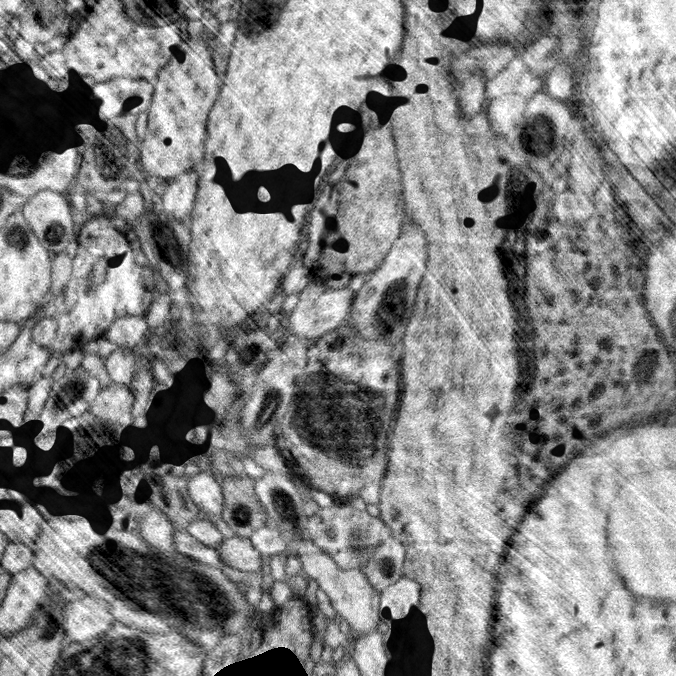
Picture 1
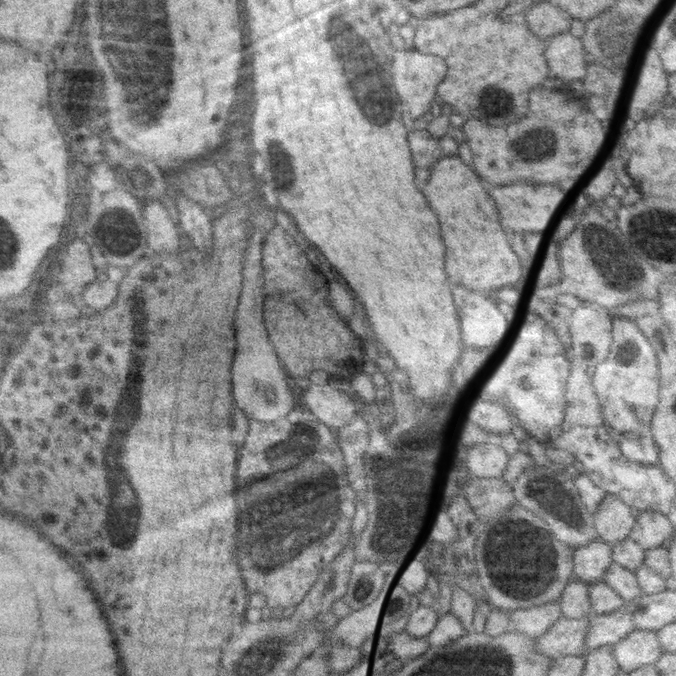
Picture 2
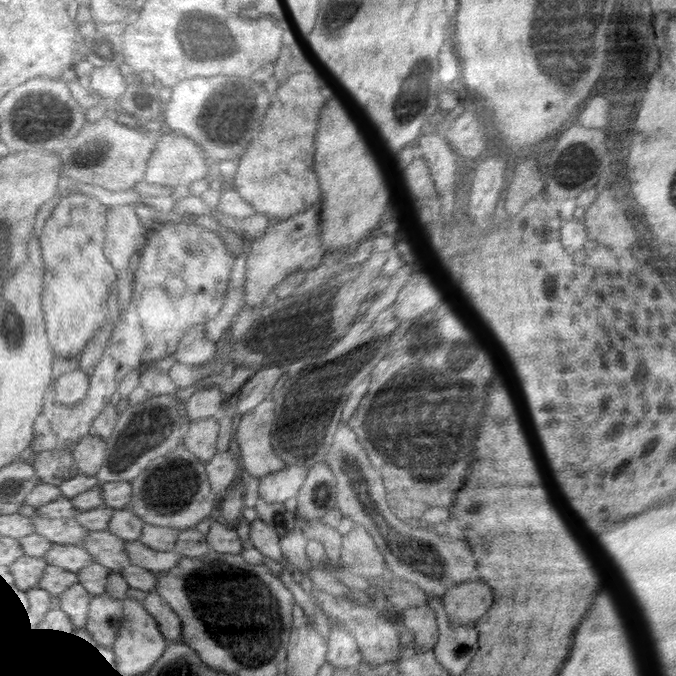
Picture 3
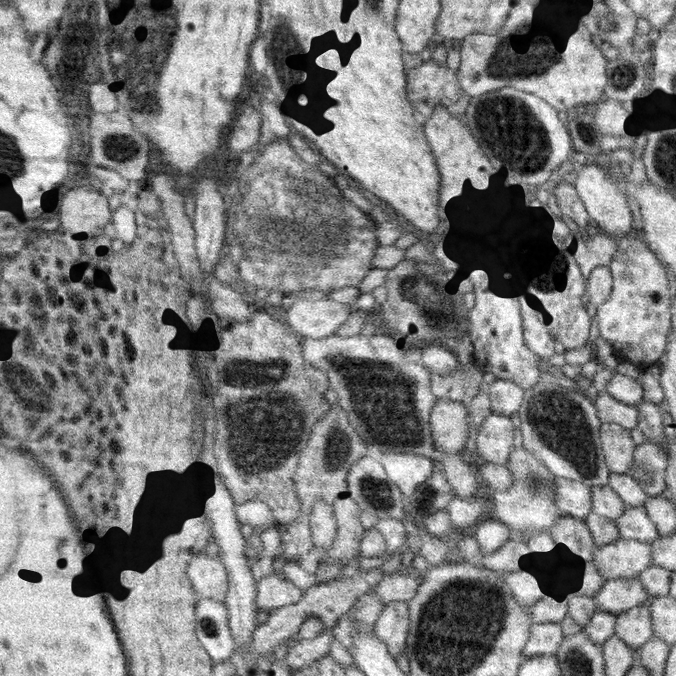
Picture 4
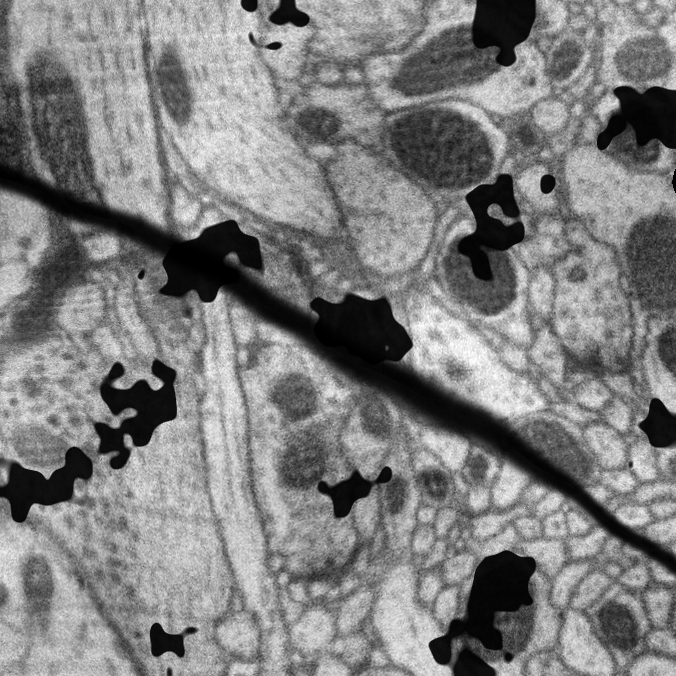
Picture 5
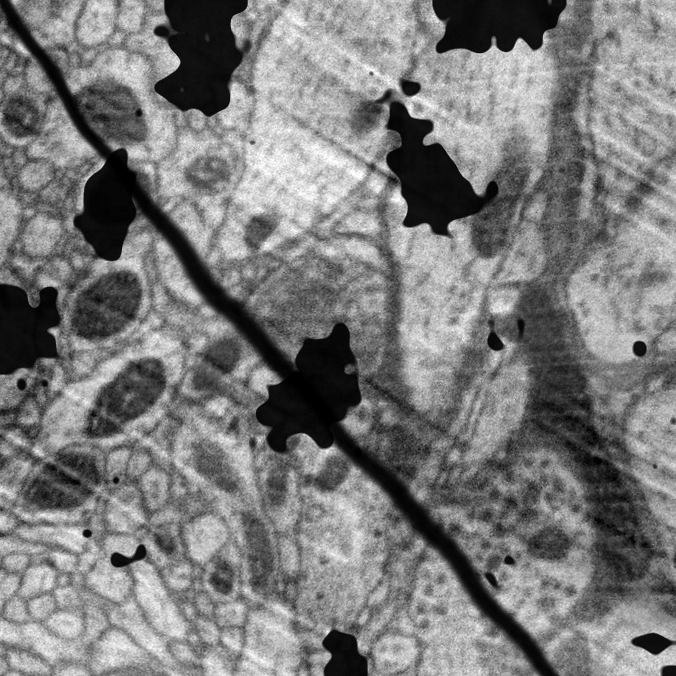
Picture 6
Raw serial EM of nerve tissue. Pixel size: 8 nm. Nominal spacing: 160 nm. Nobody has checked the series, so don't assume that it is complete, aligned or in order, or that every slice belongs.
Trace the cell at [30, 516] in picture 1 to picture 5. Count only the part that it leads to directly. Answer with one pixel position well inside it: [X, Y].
[552, 555]

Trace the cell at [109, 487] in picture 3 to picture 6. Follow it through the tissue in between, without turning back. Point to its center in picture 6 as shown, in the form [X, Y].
[152, 596]

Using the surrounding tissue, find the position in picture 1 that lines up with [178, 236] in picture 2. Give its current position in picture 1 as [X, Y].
[483, 136]

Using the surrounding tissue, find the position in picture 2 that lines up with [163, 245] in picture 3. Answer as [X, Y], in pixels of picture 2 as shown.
[540, 331]

